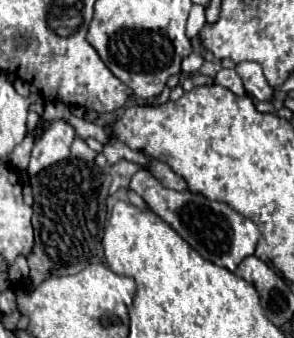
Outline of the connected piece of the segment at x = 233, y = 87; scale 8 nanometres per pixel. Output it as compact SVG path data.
M219 70L217 76L215 76L215 84L223 86L223 88L229 88L237 96L245 96L243 82L241 82L241 78L235 70Z

